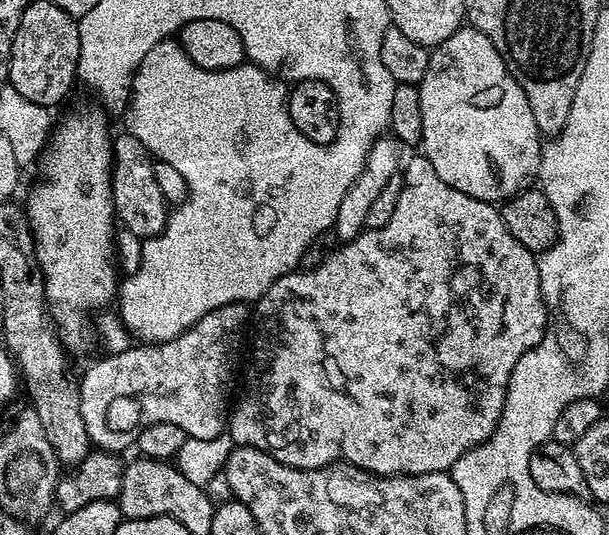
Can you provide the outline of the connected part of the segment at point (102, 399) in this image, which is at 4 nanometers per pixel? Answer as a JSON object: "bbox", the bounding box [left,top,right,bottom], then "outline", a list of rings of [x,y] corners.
{"bbox":[78,303,248,454],"outline":[[[235,303],[233,305],[225,305],[216,311],[212,311],[208,315],[200,318],[194,326],[188,331],[184,331],[176,339],[171,341],[159,341],[151,344],[149,347],[142,347],[139,353],[129,351],[124,354],[109,354],[103,356],[103,361],[98,361],[83,377],[80,377],[78,390],[80,391],[80,411],[84,415],[84,427],[88,427],[88,435],[90,436],[91,446],[95,450],[103,453],[121,454],[122,449],[126,449],[135,444],[140,435],[140,431],[144,431],[144,427],[152,427],[152,423],[176,423],[176,427],[180,427],[186,432],[187,437],[195,437],[196,439],[213,440],[227,428],[228,425],[228,405],[226,409],[226,384],[230,381],[230,376],[234,373],[234,348],[238,345],[238,340],[242,337],[242,332],[248,329],[248,309],[245,304]]]}

